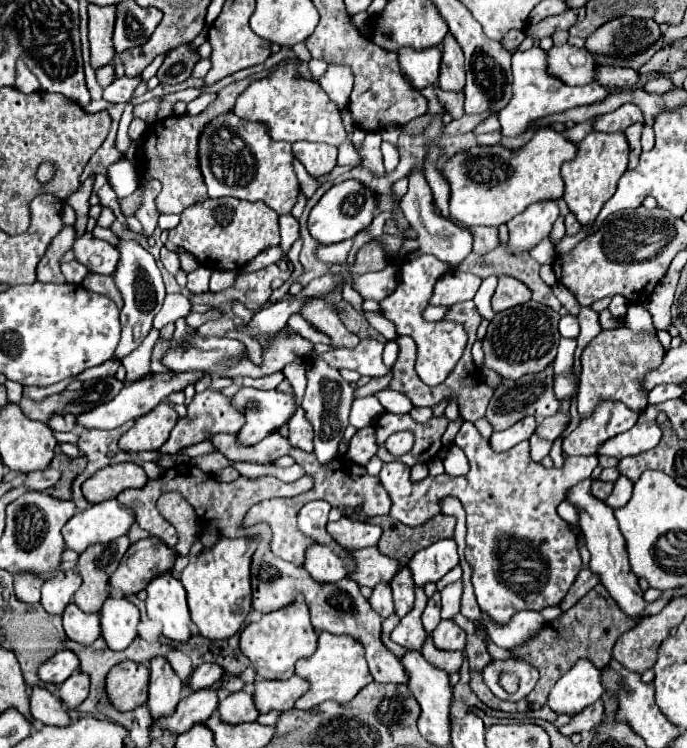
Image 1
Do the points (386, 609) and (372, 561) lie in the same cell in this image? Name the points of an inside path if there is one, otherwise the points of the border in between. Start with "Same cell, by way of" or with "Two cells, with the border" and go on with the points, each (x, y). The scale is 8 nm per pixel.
Two cells, with the border (373, 589), (373, 587), (376, 587), (380, 582), (382, 582), (382, 580), (387, 580), (388, 582), (390, 582)

